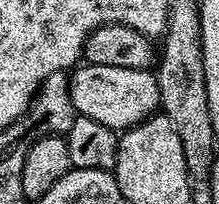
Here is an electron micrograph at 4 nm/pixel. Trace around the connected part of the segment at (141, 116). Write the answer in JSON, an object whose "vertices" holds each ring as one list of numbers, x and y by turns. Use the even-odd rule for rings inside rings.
{"vertices":[[79,65,73,71,70,91,74,109,81,117,100,120,100,124,119,132,146,121,159,109,162,100,157,73,120,66]]}

